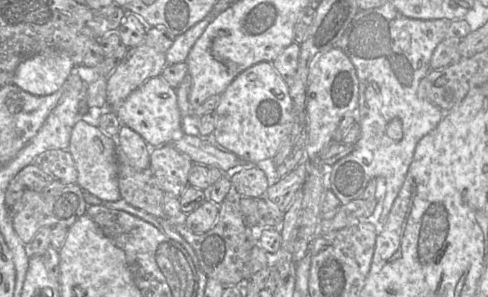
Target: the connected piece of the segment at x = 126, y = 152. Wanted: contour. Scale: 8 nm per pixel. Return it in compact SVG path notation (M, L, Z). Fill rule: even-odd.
M122 125L116 137L117 159L119 158L137 170L149 167L150 151L155 146L149 145L137 132Z

